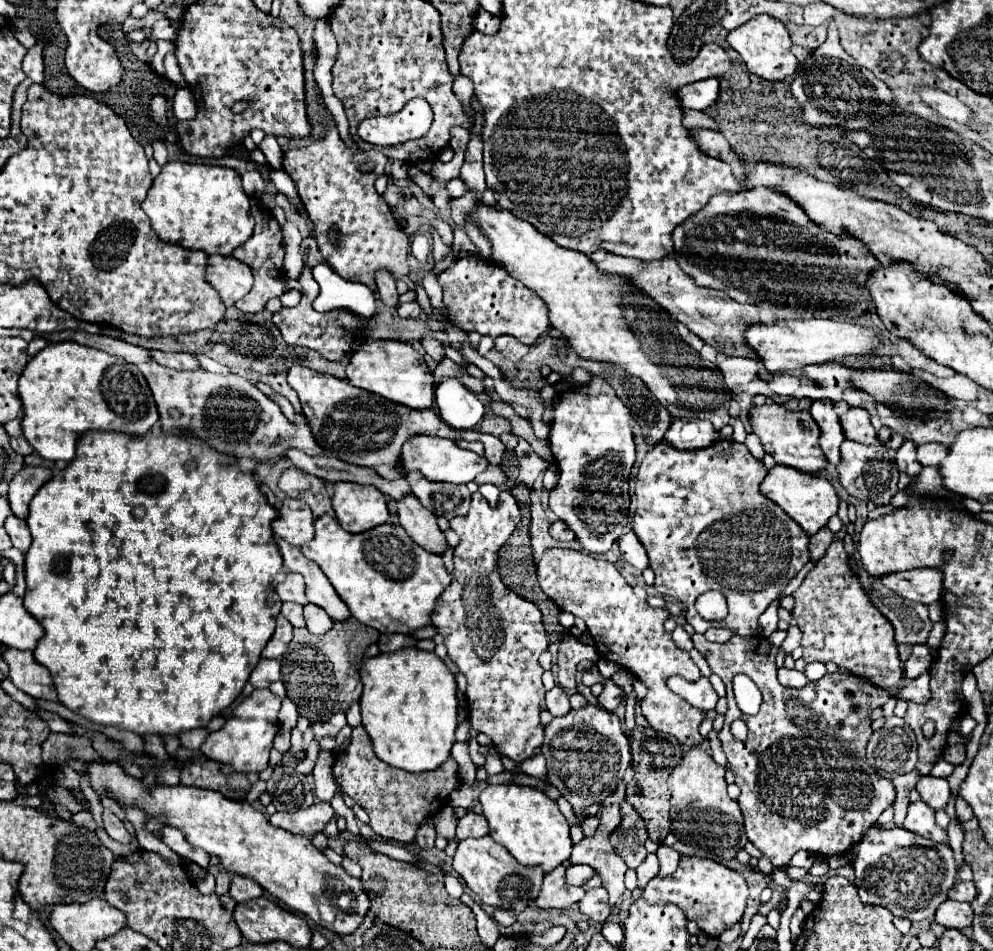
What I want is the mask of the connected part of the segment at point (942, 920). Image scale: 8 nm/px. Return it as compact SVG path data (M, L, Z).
M943 901L935 913L935 921L947 929L959 929L963 931L965 927L971 925L973 921L973 909L971 903L959 903L959 901Z

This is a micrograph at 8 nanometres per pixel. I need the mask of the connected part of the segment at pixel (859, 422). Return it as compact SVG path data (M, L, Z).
M851 407L845 415L841 415L843 435L851 441L871 445L877 441L877 433L869 421L869 413L863 407Z

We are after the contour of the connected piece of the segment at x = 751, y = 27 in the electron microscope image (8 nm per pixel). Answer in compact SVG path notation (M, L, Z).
M759 15L751 21L747 21L745 25L741 25L739 29L733 29L727 35L727 43L741 55L741 59L745 61L747 69L767 81L781 81L789 75L795 73L799 61L797 57L789 51L791 47L791 37L785 29L785 25L781 21L777 21L771 15Z

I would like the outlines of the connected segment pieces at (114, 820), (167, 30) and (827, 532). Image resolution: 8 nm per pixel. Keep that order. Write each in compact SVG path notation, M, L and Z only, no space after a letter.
M105 813L103 815L103 823L105 823L105 831L111 839L119 841L119 843L129 843L131 841L131 835L129 831L125 829L123 821L115 815L115 813Z
M161 19L161 21L153 23L153 27L151 27L151 37L153 37L153 39L167 39L167 41L173 41L177 29L179 29L179 23L177 23L177 21Z
M823 527L817 531L817 535L811 537L809 541L809 553L811 553L811 561L819 561L823 557L823 553L827 551L827 547L831 545L831 541L835 539L833 531L829 527Z

